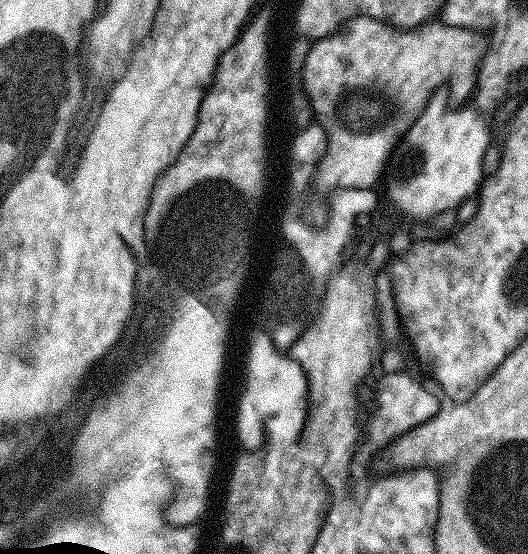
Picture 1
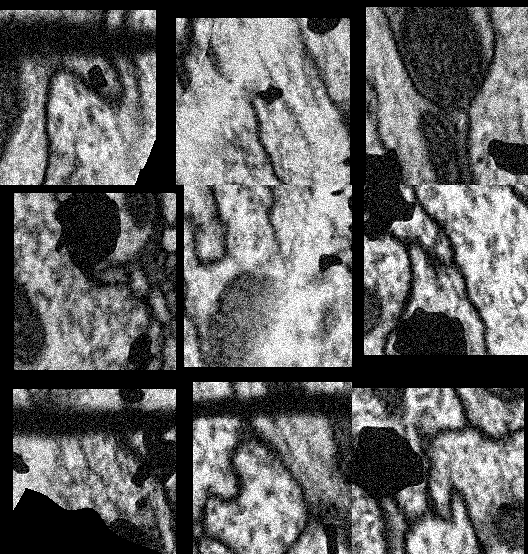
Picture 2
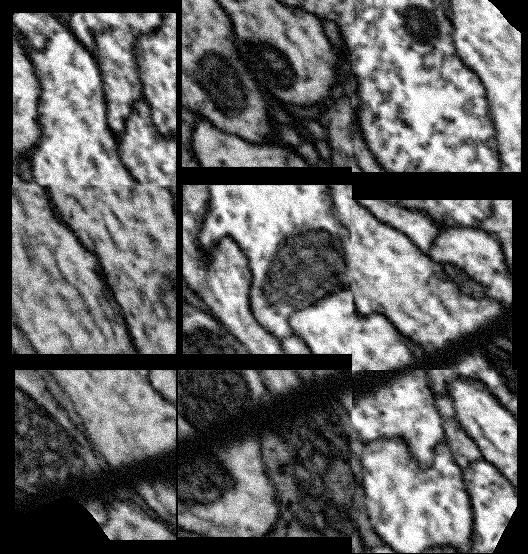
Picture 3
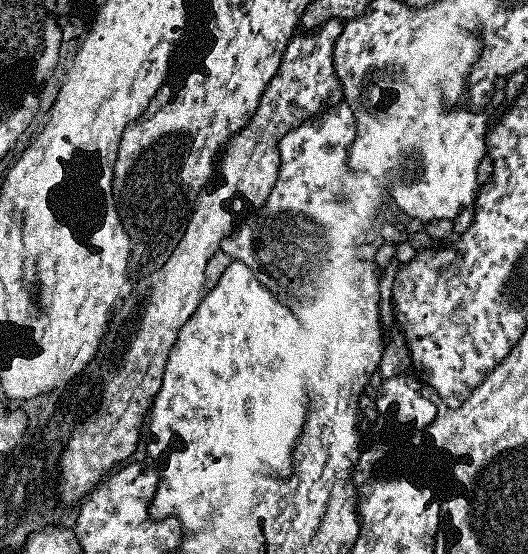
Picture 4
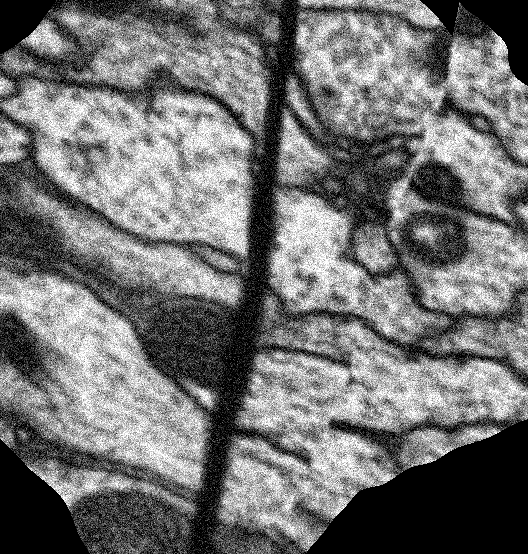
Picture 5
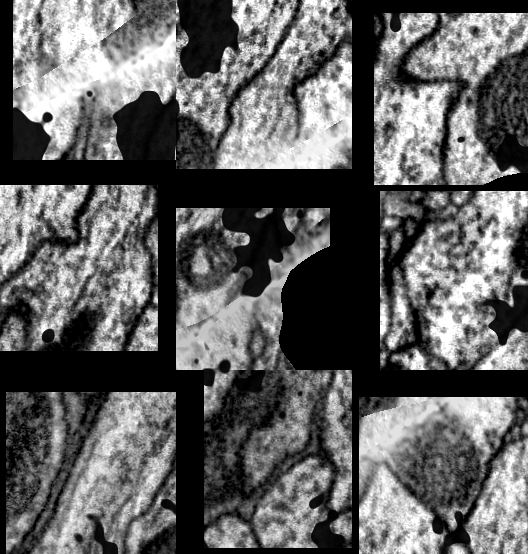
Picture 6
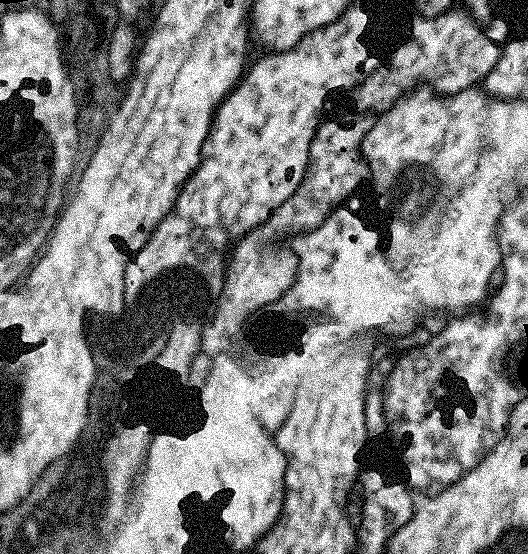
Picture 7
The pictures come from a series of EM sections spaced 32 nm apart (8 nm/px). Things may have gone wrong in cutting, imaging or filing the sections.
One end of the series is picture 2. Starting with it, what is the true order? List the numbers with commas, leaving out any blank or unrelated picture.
2, 1, 4, 6, 5, 7, 3

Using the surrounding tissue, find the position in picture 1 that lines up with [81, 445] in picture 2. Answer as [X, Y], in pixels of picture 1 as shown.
[257, 484]

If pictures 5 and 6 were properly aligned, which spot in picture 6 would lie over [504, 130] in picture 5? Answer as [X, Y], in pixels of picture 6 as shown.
[267, 326]

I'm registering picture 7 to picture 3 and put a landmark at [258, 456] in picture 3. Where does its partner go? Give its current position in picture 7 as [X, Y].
[43, 461]

